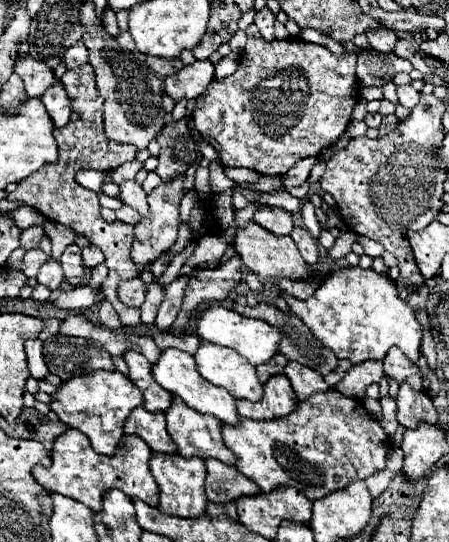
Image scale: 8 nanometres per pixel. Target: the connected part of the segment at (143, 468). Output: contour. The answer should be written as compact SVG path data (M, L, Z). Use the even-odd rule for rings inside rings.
M69 428L65 434L61 434L55 440L51 458L53 458L53 464L49 468L35 466L33 478L47 492L57 492L57 494L69 496L73 500L79 500L93 512L101 510L103 494L113 488L125 492L131 498L139 498L149 506L159 504L159 486L149 470L149 460L153 458L153 454L151 454L151 448L141 438L125 436L123 442L119 444L115 456L101 456L91 448L89 438L83 436L83 432Z

